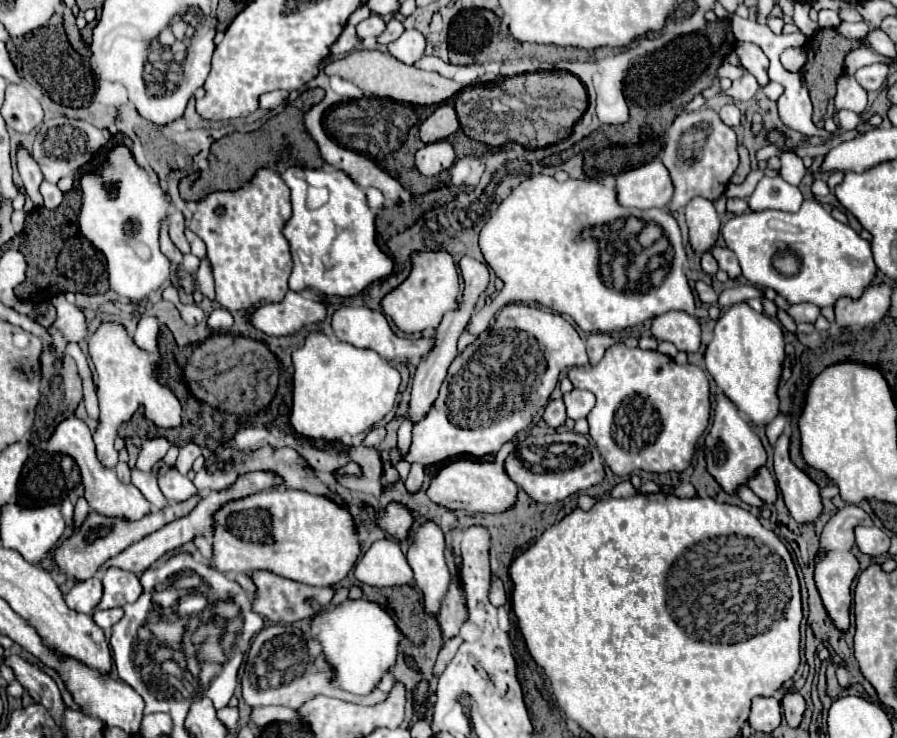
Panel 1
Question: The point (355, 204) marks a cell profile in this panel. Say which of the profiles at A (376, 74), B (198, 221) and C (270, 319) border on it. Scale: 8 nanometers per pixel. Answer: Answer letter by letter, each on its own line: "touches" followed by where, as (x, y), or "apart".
A: apart
B: touches (284, 224)
C: touches (298, 291)

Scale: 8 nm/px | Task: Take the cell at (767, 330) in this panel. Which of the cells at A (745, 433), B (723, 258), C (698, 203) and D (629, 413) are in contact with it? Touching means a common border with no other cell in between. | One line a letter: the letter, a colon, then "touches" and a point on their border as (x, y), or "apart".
A: touches (735, 406)
B: apart
C: apart
D: touches (707, 373)

